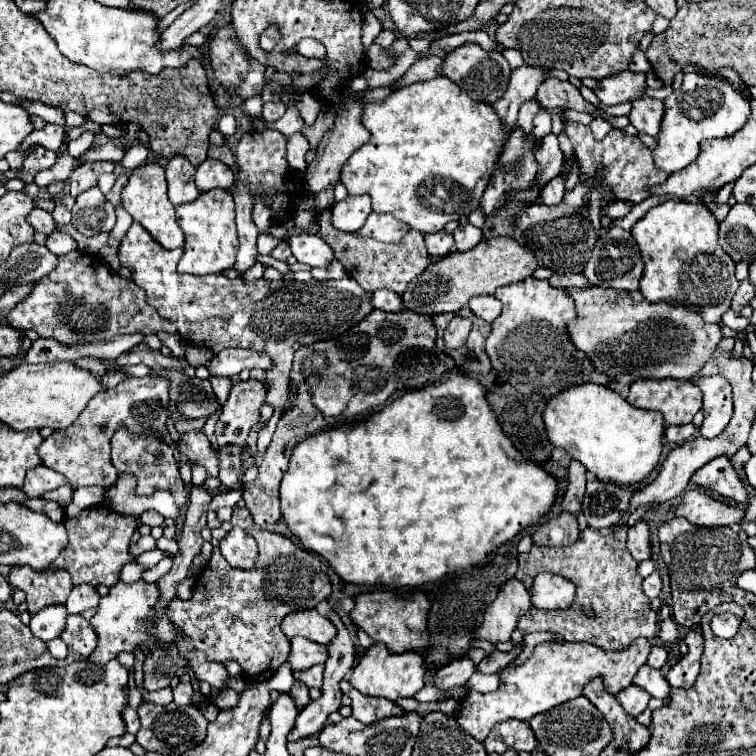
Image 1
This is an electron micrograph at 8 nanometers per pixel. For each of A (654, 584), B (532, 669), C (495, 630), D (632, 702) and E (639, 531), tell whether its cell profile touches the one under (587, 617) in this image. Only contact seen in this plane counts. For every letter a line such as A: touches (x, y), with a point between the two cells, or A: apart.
A: touches (642, 590)
B: touches (609, 650)
C: touches (522, 615)
D: apart
E: touches (628, 547)

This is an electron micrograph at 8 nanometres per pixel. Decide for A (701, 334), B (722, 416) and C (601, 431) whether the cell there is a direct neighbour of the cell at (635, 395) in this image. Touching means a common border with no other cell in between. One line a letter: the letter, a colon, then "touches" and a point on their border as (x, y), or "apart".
A: touches (660, 379)
B: touches (699, 391)
C: touches (646, 409)

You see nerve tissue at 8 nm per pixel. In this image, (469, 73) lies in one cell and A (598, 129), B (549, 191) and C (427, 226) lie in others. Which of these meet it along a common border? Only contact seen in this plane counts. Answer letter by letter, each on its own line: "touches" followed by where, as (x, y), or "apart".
A: apart
B: apart
C: touches (463, 90)

